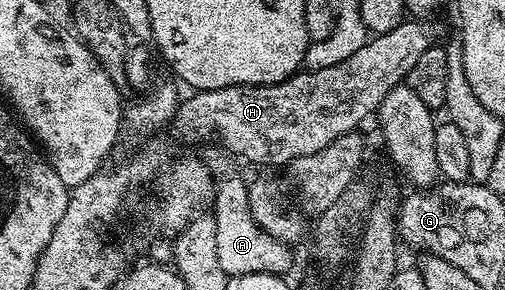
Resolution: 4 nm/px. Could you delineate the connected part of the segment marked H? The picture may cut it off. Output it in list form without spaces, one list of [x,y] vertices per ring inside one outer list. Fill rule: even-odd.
[[[406,19],[392,31],[379,33],[367,40],[359,52],[345,61],[325,69],[294,72],[282,82],[266,86],[225,86],[224,89],[197,91],[179,102],[170,130],[180,139],[192,141],[204,138],[209,131],[217,133],[223,145],[232,153],[254,165],[287,166],[292,160],[319,152],[344,133],[355,131],[368,116],[373,116],[380,101],[394,87],[401,86],[426,49],[435,44],[434,31],[424,19]]]

